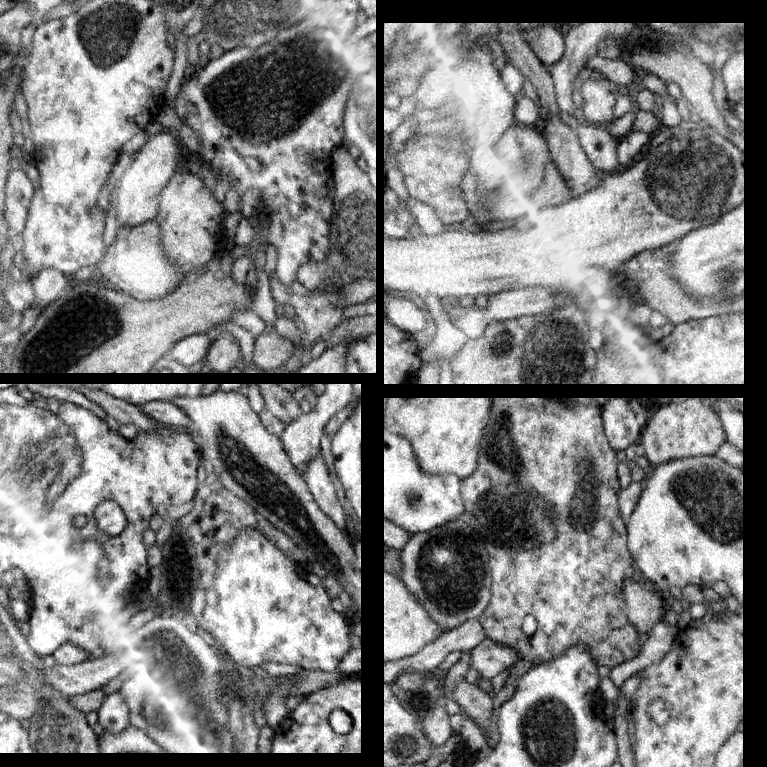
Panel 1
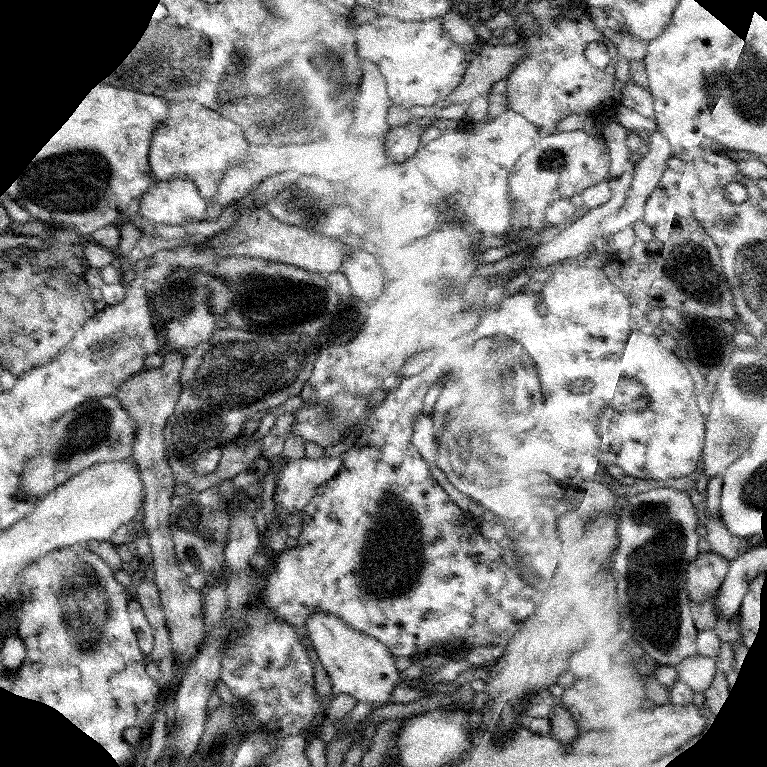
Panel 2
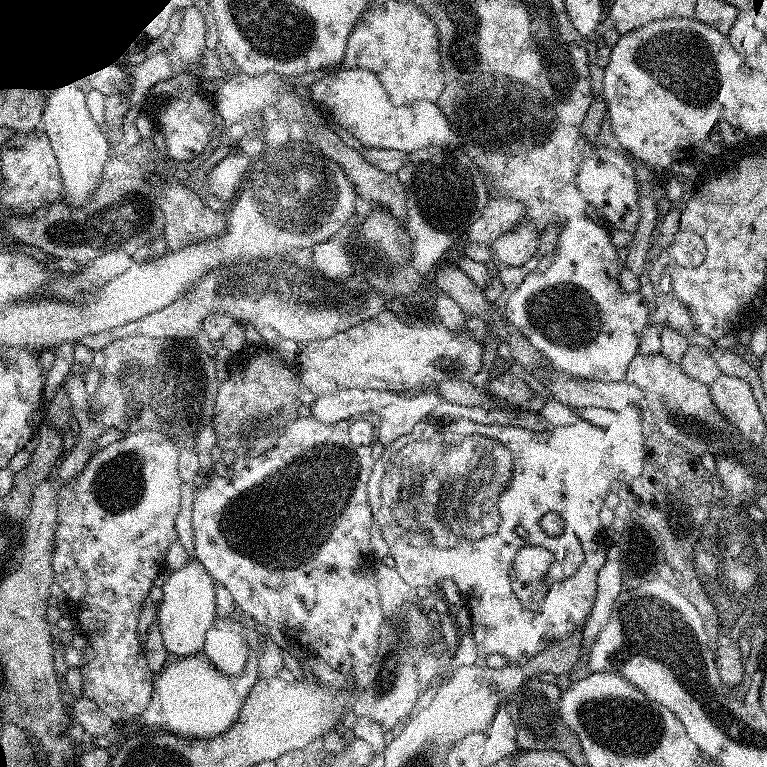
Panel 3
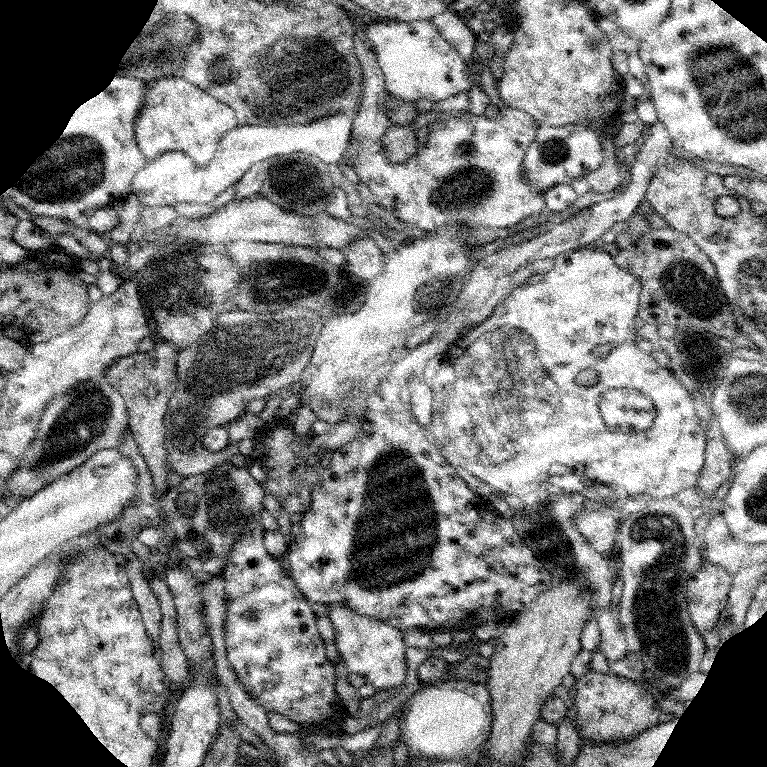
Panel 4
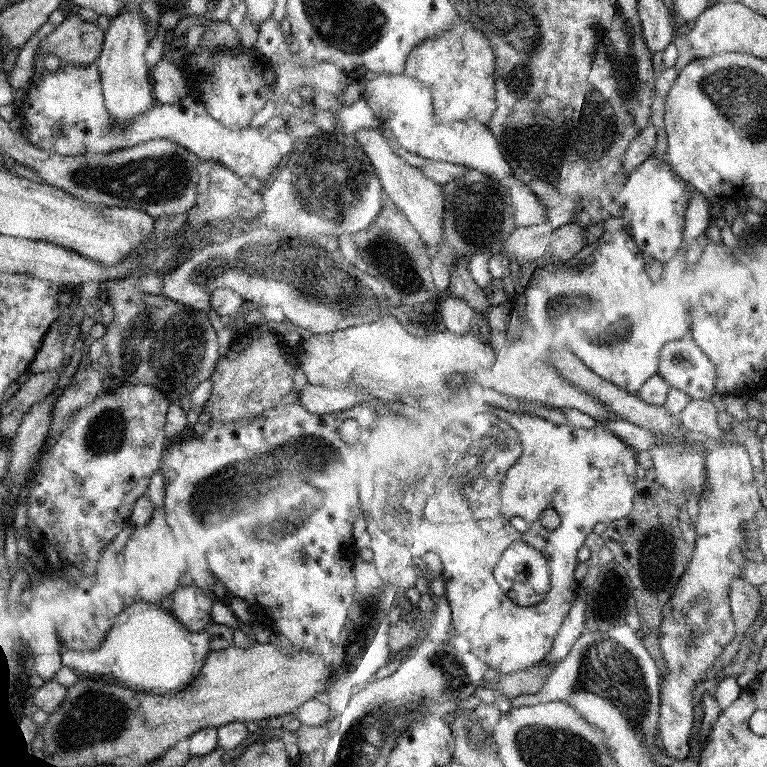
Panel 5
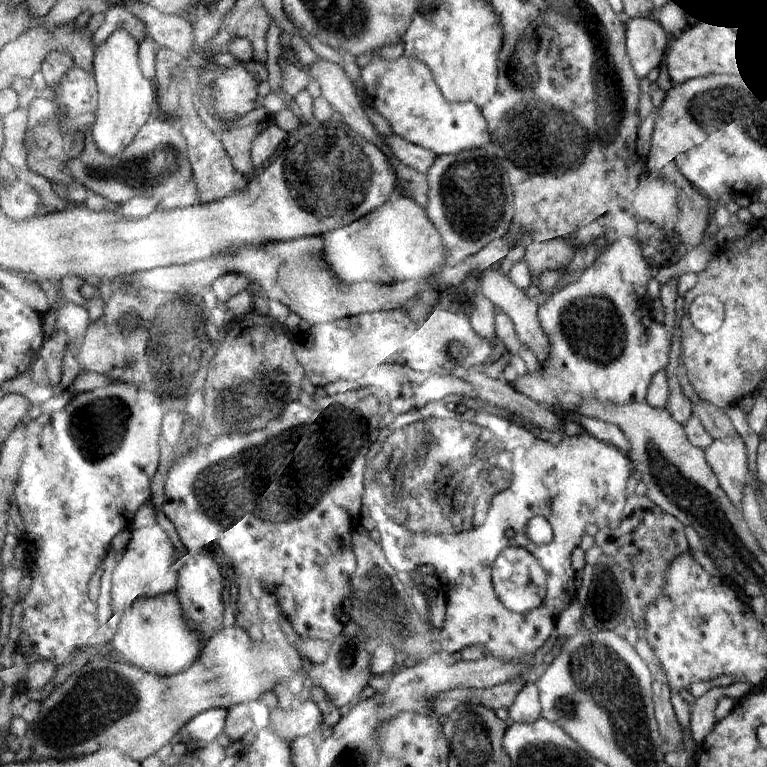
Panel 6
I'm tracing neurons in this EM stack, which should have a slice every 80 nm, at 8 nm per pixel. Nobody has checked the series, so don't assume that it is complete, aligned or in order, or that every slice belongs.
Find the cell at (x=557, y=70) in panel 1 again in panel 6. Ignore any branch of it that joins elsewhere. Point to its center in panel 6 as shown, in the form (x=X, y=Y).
(x=248, y=19)

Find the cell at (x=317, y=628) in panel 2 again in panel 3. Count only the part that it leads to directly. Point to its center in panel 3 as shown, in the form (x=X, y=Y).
(x=189, y=608)

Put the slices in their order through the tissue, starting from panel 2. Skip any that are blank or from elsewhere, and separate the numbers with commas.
2, 4, 5, 3, 6, 1

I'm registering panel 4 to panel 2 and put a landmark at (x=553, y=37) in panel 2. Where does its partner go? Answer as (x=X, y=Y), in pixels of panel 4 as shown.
(x=551, y=26)

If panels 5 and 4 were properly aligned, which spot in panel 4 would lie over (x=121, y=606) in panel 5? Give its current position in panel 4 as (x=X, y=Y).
(x=393, y=723)

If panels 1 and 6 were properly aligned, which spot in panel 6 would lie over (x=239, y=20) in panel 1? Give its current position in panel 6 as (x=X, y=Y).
(x=228, y=415)

